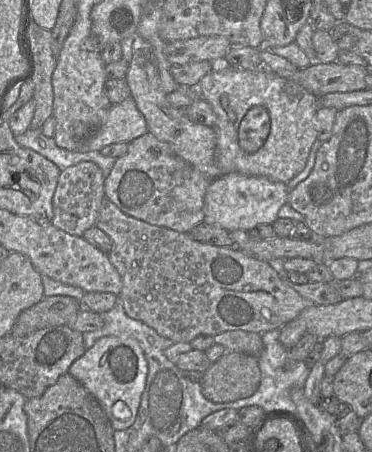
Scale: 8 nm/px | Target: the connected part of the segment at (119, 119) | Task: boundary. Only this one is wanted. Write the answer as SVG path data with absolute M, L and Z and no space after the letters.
M130 94L123 102L111 105L104 123L87 139L79 151L73 152L100 151L110 144L130 143L147 132L146 120L143 114L138 110L136 103Z

